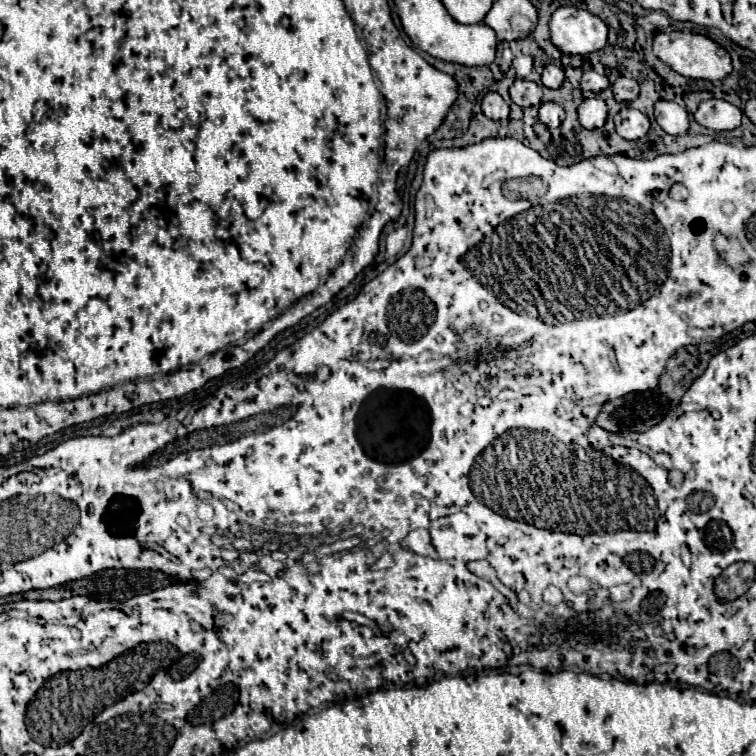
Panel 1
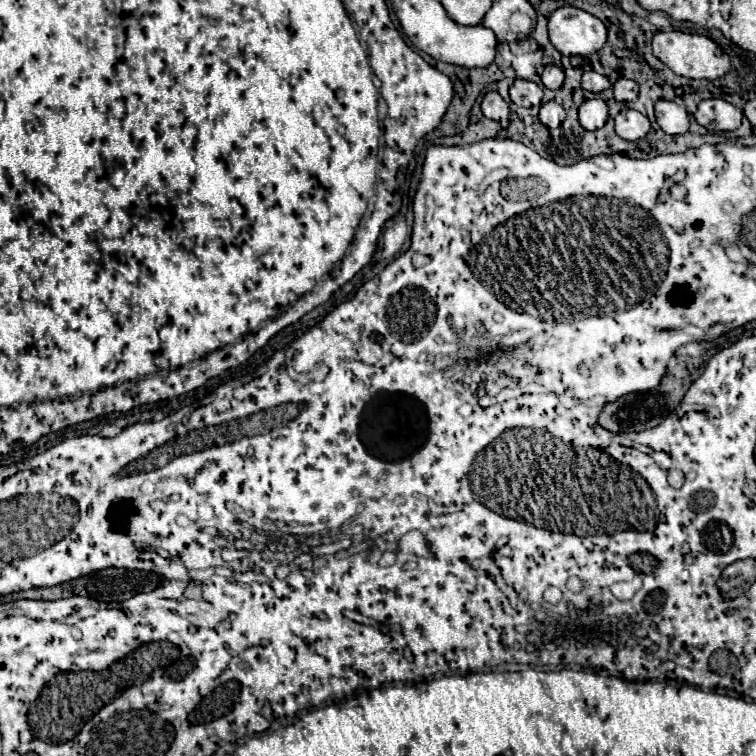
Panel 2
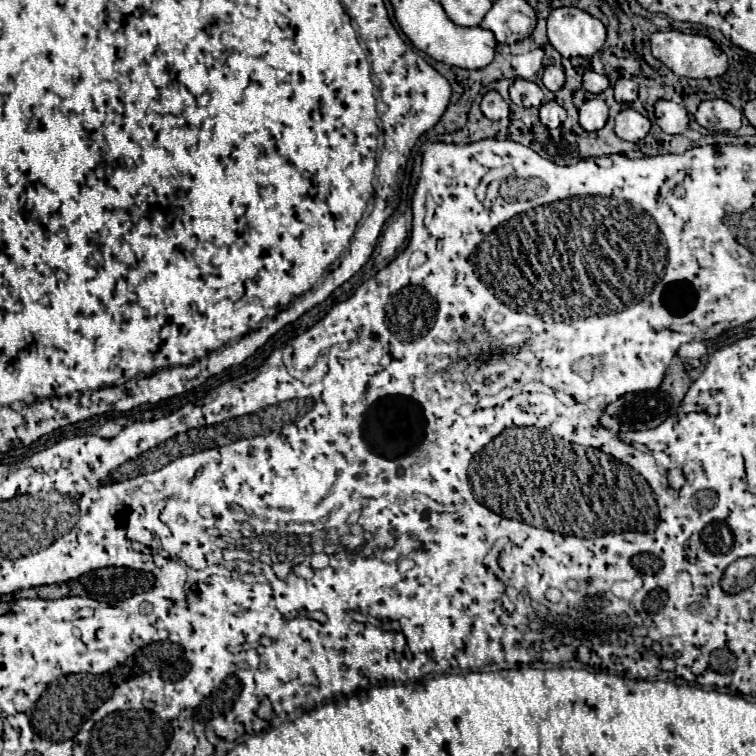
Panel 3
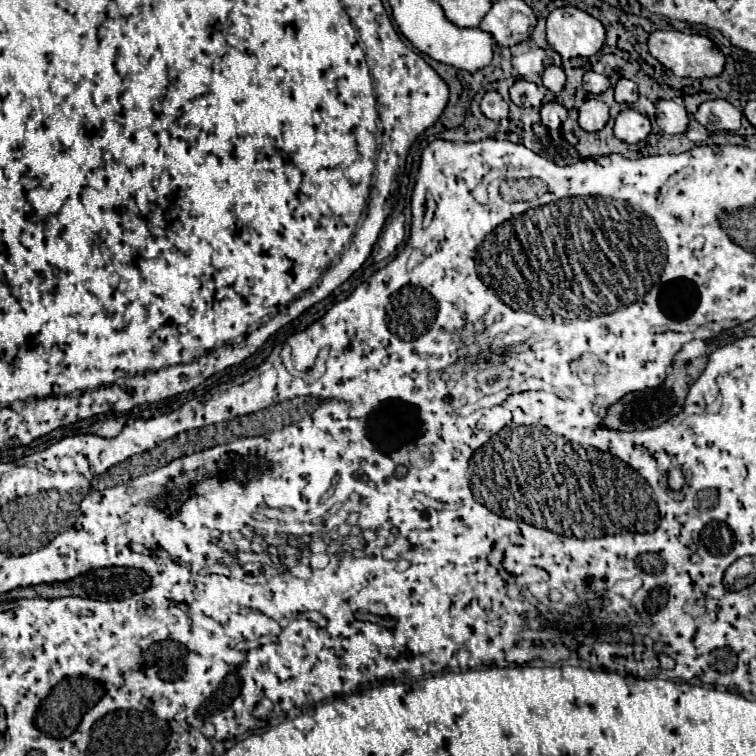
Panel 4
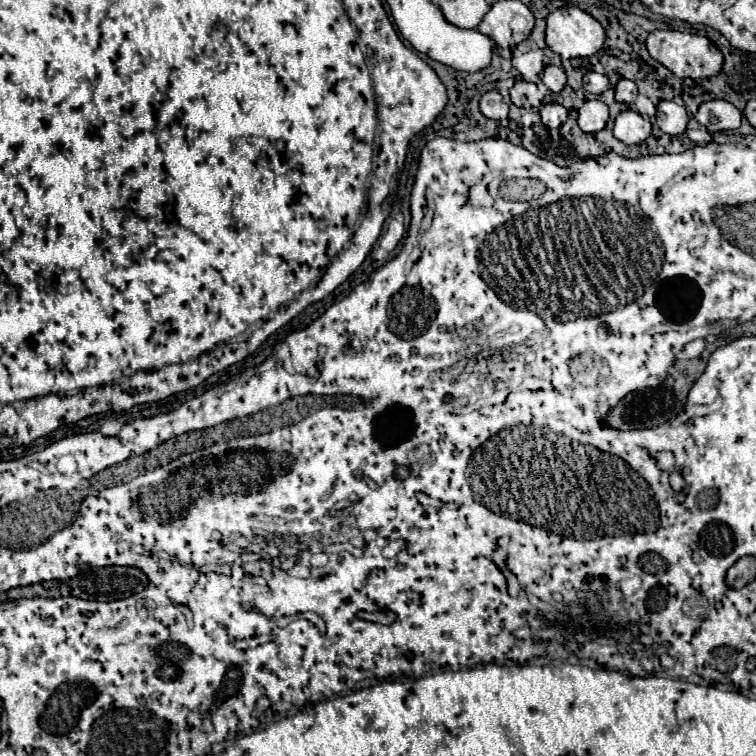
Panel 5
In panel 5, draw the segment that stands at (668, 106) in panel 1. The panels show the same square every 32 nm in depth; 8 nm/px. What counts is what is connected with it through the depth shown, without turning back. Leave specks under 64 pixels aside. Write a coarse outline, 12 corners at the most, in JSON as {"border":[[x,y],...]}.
{"border":[[676,102],[658,104],[656,122],[664,134],[684,134],[688,112]]}

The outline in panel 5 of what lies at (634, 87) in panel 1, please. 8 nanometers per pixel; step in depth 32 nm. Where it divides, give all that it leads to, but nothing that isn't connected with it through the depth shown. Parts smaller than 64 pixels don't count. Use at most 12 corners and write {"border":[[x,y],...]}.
{"border":[[632,80],[616,84],[616,102],[632,104],[638,96]]}

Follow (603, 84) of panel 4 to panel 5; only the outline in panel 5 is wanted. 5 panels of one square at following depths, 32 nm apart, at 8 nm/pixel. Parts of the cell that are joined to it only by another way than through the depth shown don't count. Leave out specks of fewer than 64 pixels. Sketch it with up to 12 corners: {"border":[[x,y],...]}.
{"border":[[588,72],[584,90],[602,94],[610,88],[604,74]]}

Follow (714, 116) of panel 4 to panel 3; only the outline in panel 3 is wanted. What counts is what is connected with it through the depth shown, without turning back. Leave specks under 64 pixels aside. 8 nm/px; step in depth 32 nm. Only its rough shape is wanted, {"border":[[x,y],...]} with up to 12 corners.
{"border":[[706,100],[694,118],[710,132],[740,128],[742,112],[726,100]]}

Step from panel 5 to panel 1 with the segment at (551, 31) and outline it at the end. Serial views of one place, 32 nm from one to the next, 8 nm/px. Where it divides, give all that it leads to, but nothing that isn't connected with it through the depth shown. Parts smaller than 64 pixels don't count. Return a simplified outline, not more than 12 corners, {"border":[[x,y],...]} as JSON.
{"border":[[562,6],[550,18],[552,44],[592,54],[606,44],[606,24]]}

